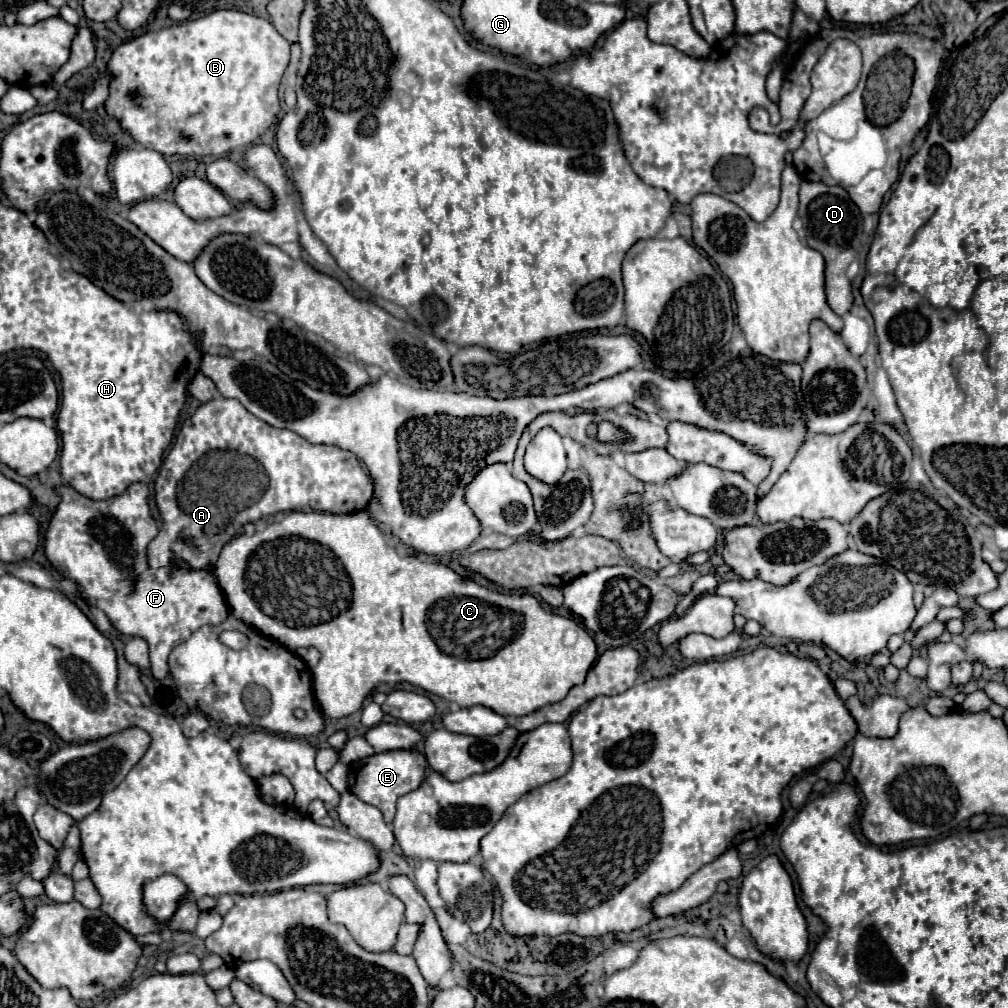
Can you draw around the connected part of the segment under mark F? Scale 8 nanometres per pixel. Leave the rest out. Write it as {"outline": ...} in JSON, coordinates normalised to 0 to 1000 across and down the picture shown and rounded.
{"outline":[[[143,478],[131,480],[123,490],[113,492],[109,496],[89,496],[77,490],[69,482],[60,484],[62,498],[54,508],[44,536],[44,550],[50,560],[65,573],[77,579],[77,587],[91,599],[97,599],[99,605],[109,613],[109,617],[119,625],[123,631],[139,631],[149,639],[149,657],[151,657],[151,671],[155,675],[163,675],[169,671],[167,667],[167,647],[179,635],[190,631],[192,625],[200,621],[216,621],[226,613],[224,595],[212,575],[210,569],[194,569],[194,567],[177,567],[171,569],[169,563],[163,565],[149,565],[145,542],[157,530],[157,518],[151,514],[147,502],[147,482]]]}

